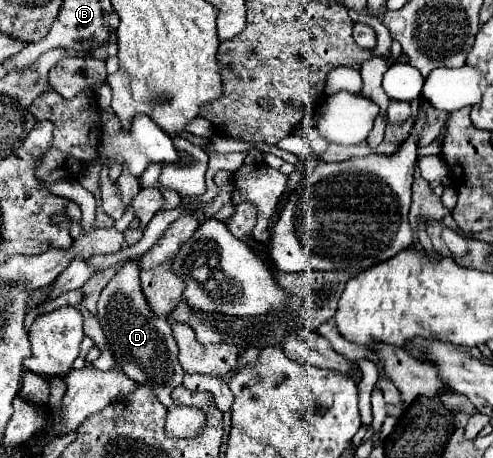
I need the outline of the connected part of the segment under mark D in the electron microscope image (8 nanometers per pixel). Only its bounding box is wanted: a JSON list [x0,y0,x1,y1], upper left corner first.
[97,259,185,411]

